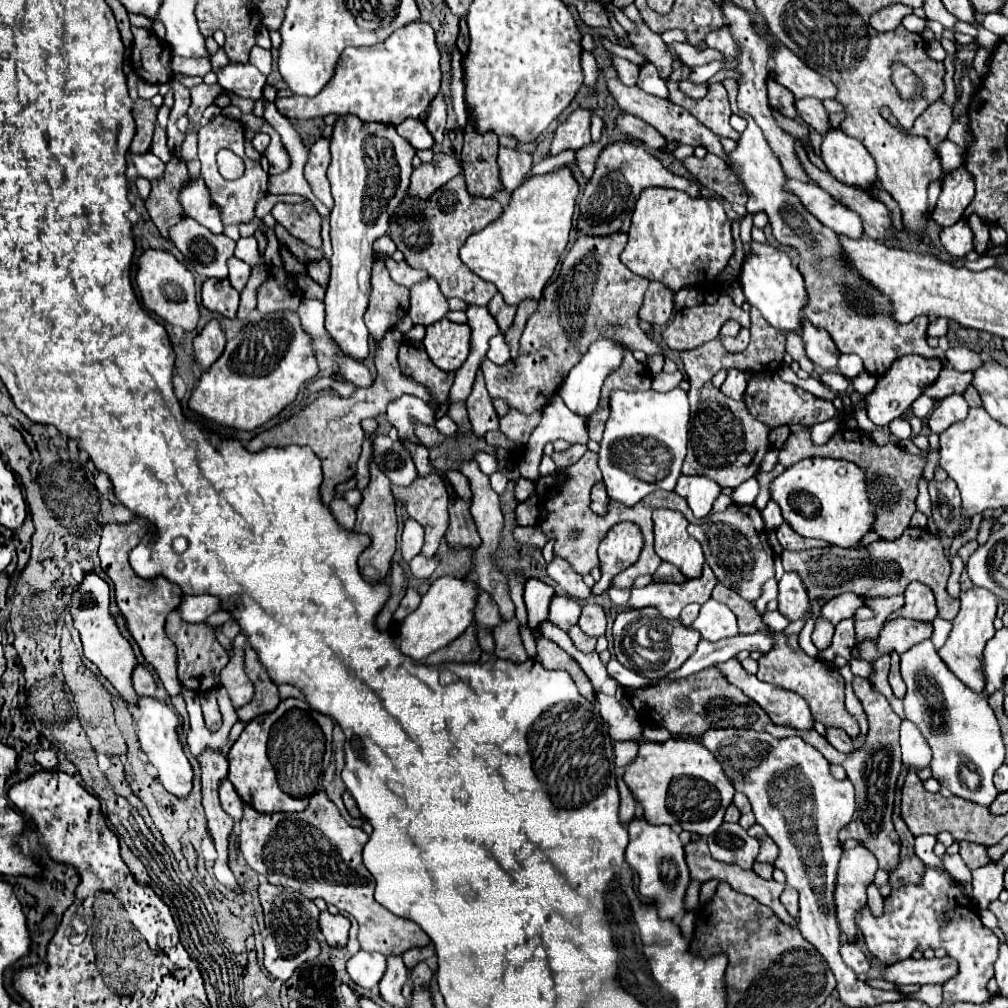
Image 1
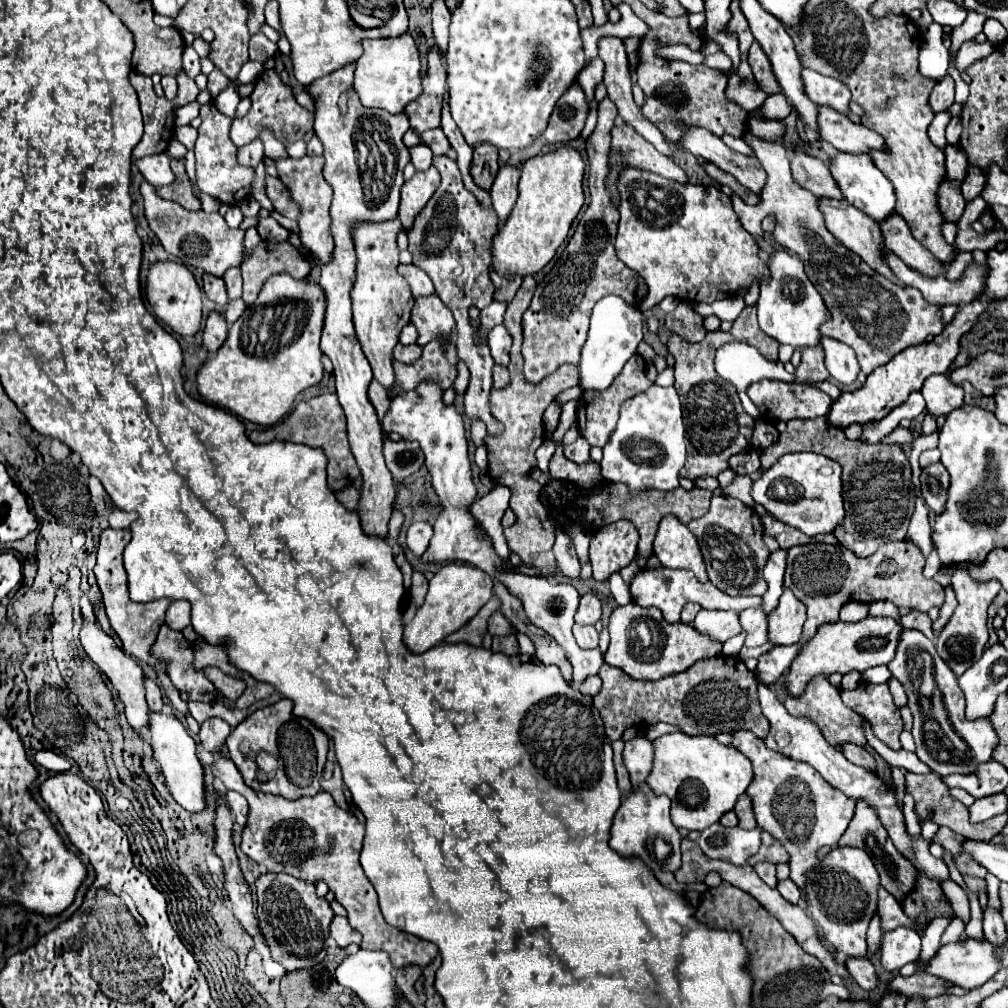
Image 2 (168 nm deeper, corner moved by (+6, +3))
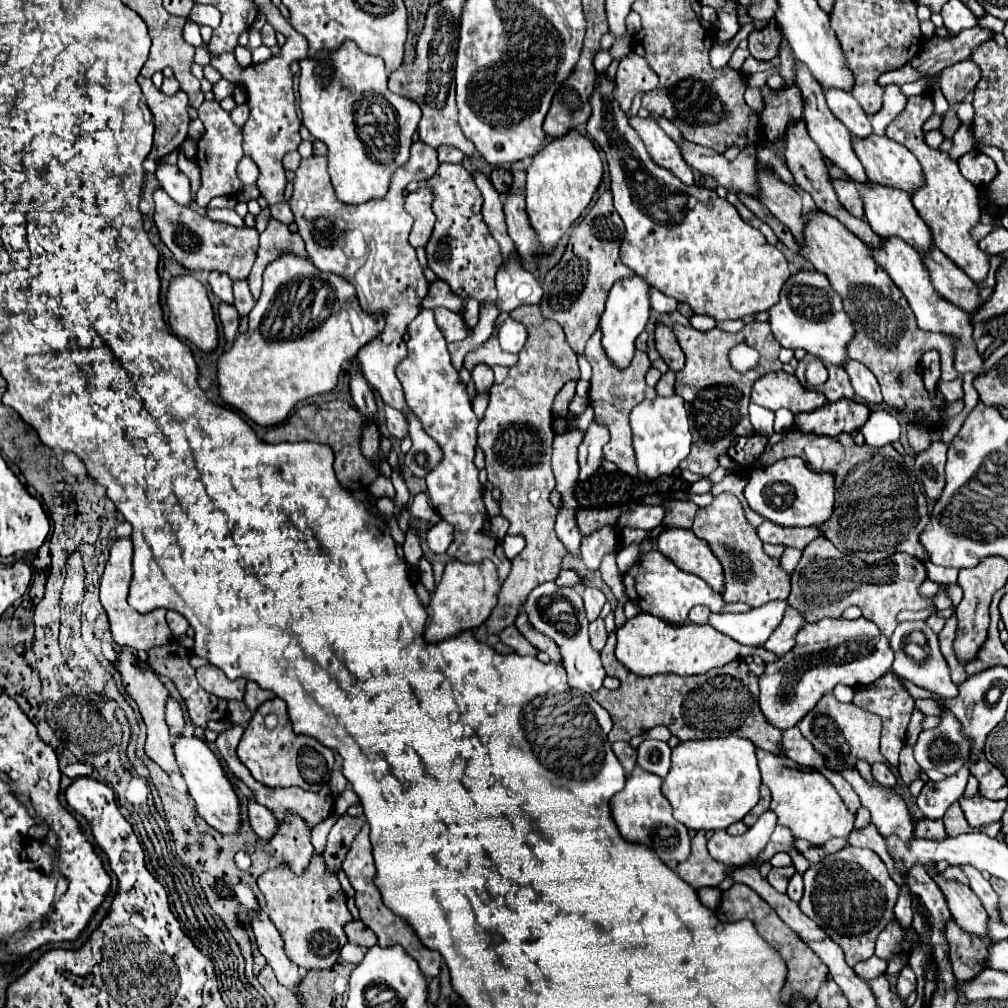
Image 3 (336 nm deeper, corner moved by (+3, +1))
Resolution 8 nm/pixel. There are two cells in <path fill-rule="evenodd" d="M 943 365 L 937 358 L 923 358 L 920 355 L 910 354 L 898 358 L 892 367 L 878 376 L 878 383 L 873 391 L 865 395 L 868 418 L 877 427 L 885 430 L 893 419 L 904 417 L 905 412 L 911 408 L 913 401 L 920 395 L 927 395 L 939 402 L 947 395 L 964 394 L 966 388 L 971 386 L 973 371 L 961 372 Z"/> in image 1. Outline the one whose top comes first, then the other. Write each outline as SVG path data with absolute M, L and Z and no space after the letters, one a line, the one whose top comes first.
M910 354L898 358L892 367L878 376L878 383L873 391L865 395L868 418L877 427L885 430L893 419L904 417L905 412L911 408L913 401L923 394L924 387L938 378L943 365L937 358L923 358L920 355Z
M948 367L942 369L938 378L924 387L923 395L934 398L939 402L947 395L964 394L966 388L971 386L973 371L961 372Z

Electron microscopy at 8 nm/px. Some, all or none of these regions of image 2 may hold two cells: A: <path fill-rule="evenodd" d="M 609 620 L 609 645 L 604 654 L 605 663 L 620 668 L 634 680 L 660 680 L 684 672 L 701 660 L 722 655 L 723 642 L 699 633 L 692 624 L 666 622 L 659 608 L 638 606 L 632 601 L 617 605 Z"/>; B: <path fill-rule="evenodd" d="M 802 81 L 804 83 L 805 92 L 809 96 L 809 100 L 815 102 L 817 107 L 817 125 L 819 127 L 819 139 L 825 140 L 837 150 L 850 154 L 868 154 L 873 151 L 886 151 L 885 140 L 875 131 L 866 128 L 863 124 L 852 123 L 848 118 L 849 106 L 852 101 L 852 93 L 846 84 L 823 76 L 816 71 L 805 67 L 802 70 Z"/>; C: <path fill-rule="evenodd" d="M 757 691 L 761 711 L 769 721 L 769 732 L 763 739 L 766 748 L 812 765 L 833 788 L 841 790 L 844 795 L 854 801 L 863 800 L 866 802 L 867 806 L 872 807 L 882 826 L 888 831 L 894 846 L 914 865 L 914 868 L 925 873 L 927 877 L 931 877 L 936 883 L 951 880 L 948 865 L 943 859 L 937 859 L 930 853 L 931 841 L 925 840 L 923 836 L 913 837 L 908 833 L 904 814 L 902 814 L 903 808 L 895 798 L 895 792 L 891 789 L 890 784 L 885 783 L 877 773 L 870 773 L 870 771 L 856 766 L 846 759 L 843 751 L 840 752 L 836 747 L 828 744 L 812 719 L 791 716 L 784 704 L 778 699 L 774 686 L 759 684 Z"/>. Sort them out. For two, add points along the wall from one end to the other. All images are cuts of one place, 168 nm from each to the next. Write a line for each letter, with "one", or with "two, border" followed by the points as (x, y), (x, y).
A: one
B: two, border (818, 106), (820, 104), (828, 105), (846, 115)
C: one

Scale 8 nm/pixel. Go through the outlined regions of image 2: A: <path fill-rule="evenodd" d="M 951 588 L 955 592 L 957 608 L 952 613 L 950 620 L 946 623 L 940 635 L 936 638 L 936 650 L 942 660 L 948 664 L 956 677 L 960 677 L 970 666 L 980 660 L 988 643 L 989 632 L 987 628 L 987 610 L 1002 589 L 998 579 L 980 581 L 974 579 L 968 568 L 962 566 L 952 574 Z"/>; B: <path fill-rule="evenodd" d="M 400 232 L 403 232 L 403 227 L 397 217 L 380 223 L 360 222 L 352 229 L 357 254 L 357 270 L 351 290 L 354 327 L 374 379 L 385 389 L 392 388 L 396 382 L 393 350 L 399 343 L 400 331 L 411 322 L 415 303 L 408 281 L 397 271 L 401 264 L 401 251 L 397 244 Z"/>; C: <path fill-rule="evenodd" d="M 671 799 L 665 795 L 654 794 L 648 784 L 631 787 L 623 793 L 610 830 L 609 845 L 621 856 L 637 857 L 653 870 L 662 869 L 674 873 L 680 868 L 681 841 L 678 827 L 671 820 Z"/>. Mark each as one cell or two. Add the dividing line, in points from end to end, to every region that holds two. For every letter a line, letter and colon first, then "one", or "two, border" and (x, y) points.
A: one
B: one
C: one

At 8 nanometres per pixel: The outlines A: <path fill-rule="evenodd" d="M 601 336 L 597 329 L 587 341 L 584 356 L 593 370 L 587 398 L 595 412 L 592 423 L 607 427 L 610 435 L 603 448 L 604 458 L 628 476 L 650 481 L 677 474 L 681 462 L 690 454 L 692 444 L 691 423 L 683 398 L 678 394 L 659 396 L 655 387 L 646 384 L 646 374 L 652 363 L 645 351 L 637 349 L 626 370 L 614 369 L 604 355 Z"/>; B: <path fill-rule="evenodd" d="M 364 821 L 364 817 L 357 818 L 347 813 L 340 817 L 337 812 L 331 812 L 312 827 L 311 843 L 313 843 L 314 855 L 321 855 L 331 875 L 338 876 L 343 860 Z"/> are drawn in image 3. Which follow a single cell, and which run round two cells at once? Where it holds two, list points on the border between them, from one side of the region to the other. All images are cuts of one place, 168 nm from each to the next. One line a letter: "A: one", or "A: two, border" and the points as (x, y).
A: two, border (658, 395), (638, 403), (629, 412), (628, 416), (635, 468), (641, 476)
B: two, border (339, 816), (330, 827), (324, 848), (319, 854)

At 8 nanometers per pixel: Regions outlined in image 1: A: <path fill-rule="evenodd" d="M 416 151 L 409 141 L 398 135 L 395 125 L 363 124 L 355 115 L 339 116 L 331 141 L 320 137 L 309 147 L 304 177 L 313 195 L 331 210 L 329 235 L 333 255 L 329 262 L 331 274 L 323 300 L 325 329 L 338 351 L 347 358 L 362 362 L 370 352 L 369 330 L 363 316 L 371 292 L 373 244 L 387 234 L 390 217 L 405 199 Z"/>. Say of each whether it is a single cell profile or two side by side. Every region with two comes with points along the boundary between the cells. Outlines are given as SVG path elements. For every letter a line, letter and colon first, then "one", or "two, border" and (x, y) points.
A: two, border (330, 141), (330, 162), (326, 169), (326, 178), (332, 197), (331, 209)

